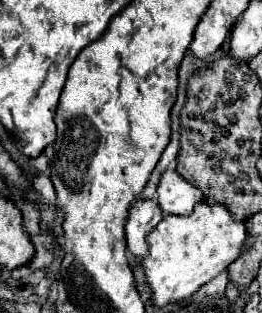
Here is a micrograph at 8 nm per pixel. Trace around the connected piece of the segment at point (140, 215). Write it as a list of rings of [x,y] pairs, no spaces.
[[[137,200],[133,202],[127,218],[127,250],[135,258],[147,256],[147,234],[159,224],[163,218],[161,208],[155,200]]]

